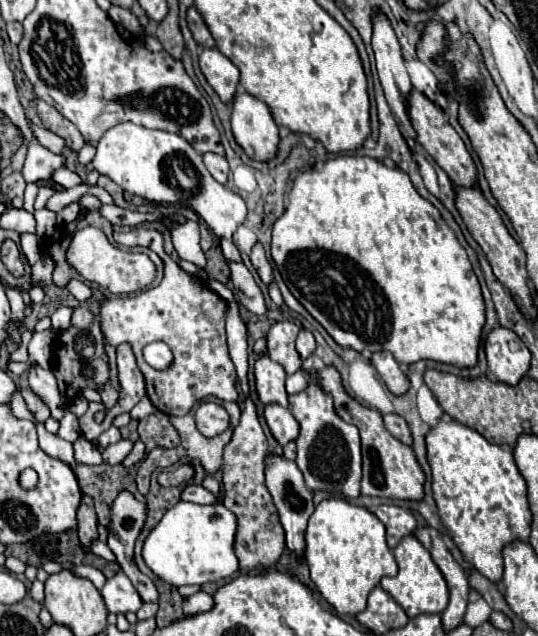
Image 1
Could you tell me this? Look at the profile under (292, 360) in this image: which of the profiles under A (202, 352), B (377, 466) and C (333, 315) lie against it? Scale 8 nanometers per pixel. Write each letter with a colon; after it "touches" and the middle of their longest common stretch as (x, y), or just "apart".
A: apart
B: touches (295, 371)
C: apart

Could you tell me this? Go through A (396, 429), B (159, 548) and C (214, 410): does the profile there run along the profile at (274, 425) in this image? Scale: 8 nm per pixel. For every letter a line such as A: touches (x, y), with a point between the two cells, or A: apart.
A: apart
B: apart
C: apart

